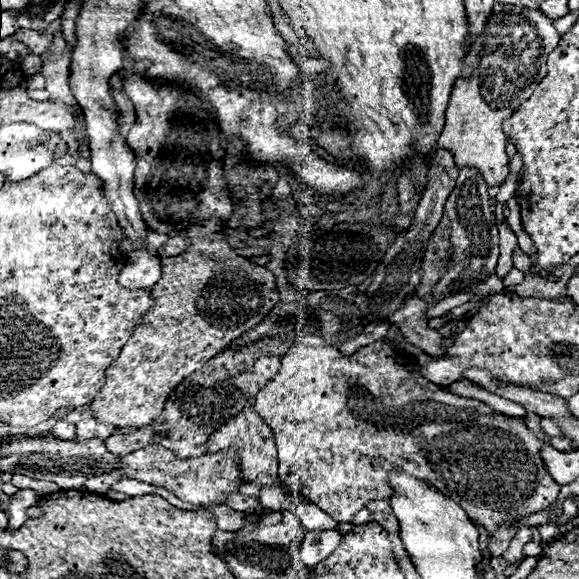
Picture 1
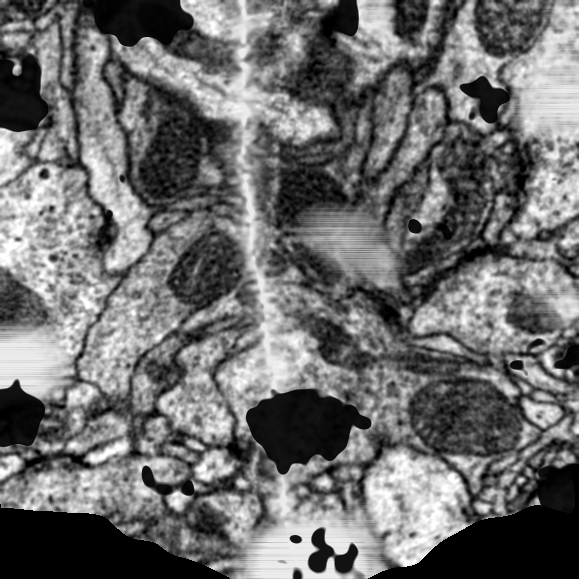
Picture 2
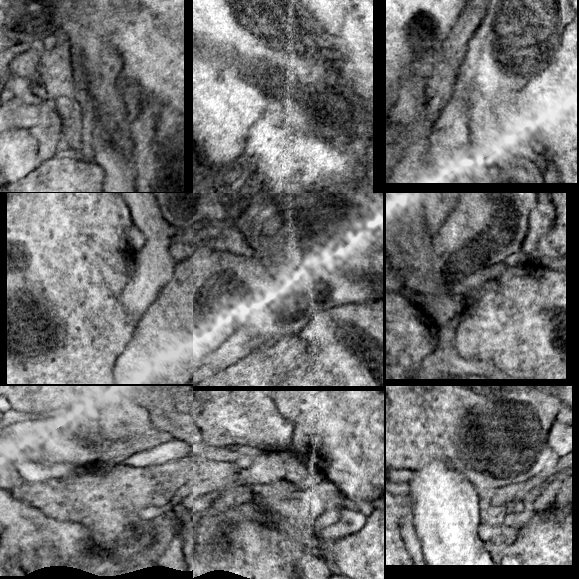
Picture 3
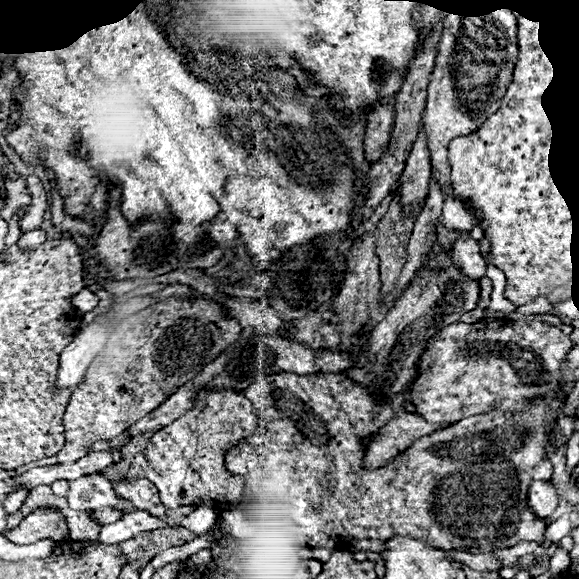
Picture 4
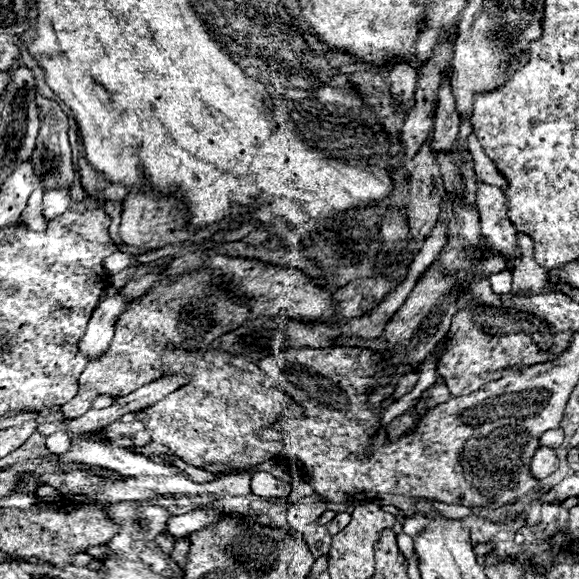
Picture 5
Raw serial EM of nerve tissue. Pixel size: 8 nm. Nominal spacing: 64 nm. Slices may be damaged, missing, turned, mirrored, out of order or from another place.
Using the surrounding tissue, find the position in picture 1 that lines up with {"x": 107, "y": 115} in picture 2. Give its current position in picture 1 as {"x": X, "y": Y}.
{"x": 117, "y": 125}

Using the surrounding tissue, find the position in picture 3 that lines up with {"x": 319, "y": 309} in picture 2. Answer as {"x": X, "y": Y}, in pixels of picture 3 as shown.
{"x": 369, "y": 329}

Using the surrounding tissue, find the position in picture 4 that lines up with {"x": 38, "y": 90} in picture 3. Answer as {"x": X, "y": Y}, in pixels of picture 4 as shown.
{"x": 6, "y": 171}

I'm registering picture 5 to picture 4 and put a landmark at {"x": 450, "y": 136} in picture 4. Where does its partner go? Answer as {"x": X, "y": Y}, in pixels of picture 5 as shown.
{"x": 477, "y": 98}

